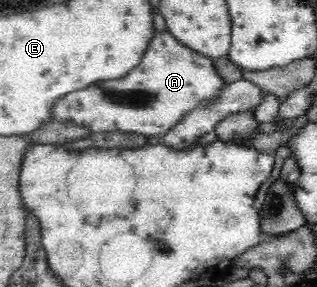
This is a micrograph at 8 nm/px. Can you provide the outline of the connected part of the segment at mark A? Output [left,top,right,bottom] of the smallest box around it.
[52,30,224,137]

